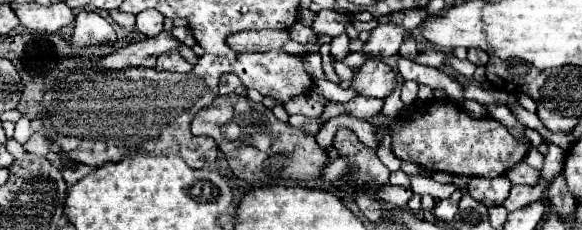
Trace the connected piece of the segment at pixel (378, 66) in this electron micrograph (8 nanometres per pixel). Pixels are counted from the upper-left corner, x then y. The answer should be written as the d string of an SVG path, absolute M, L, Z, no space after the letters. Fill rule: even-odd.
M368 59L356 73L350 83L358 95L383 99L390 95L396 86L396 73L384 65L380 59Z

